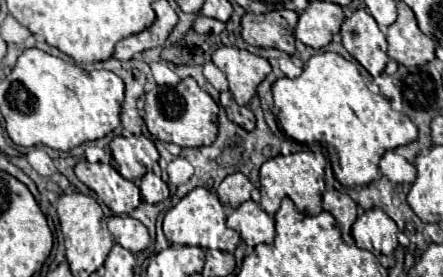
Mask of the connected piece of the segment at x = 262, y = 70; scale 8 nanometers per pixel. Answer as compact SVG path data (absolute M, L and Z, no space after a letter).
M220 46L212 52L212 62L226 74L234 100L242 106L256 94L258 84L270 74L270 62L248 50Z

